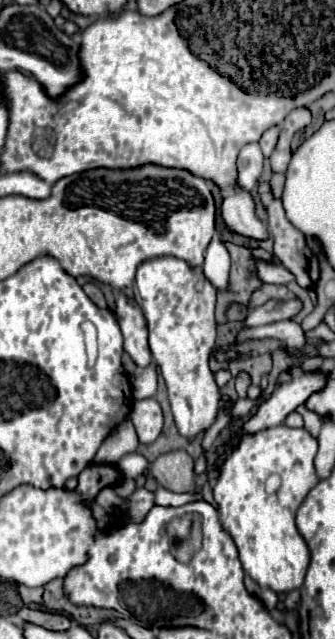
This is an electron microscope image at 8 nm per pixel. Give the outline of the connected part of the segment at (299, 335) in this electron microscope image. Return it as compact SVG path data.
M277 321L261 327L243 327L235 337L235 343L241 345L249 339L267 339L267 337L279 339L285 347L291 347L291 351L303 351L303 347L307 347L305 333L301 325L295 321Z

